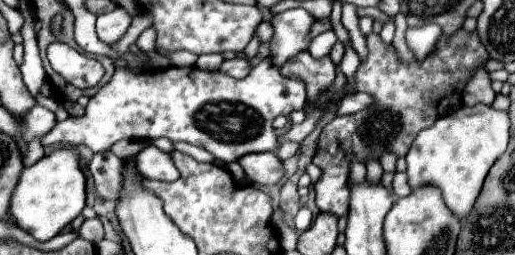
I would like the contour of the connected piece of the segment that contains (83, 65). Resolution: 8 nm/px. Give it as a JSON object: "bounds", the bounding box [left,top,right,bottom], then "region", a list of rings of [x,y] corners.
{"bounds":[47,42,103,88],"region":[[[51,42],[47,46],[47,58],[55,72],[79,88],[95,86],[103,76],[103,66],[97,60],[79,54],[63,42]]]}

